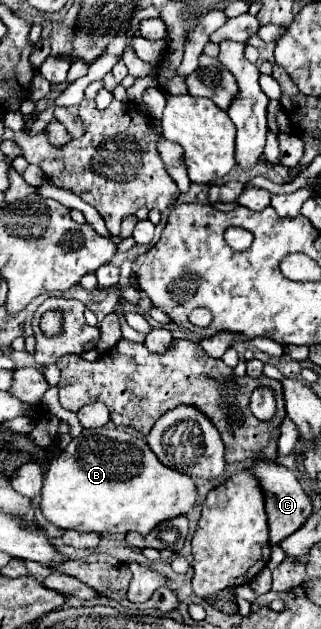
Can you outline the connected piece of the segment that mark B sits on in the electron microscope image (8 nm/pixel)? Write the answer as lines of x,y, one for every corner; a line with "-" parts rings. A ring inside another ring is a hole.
104,426
98,430
84,428
80,436
72,438
72,442
50,460
48,470
44,472
40,496
40,512
50,524
62,530
100,534
120,534
132,530
148,534
156,524
186,514
196,504
196,488
190,476
166,468
142,436
132,436
118,428
108,430

